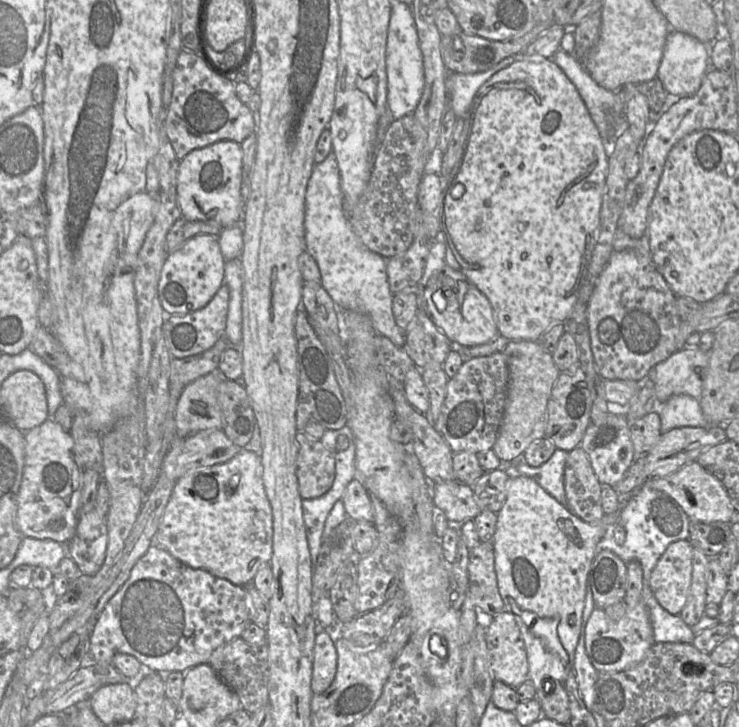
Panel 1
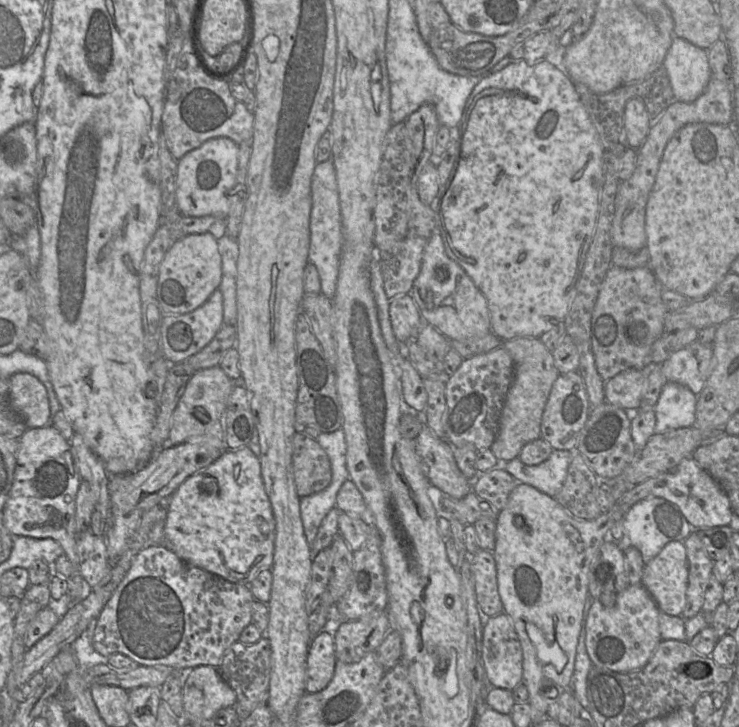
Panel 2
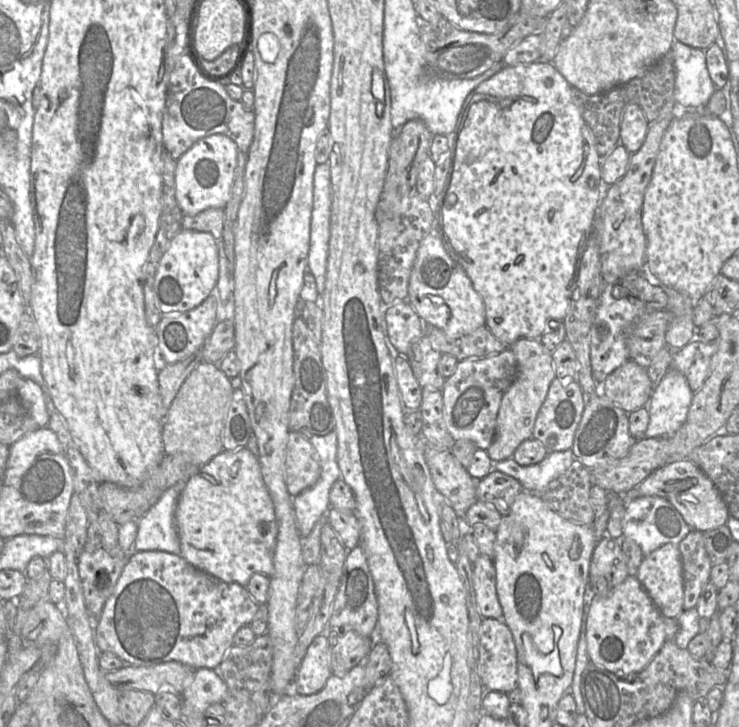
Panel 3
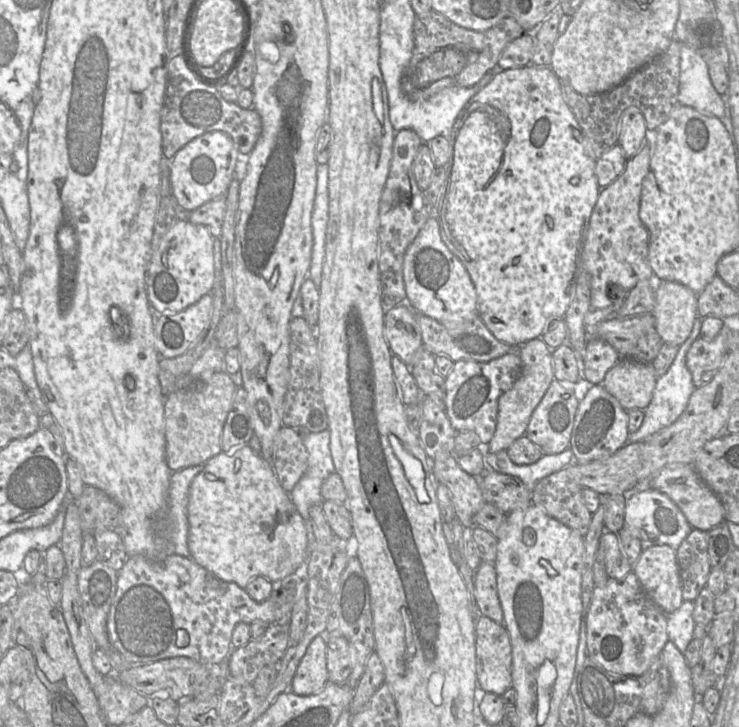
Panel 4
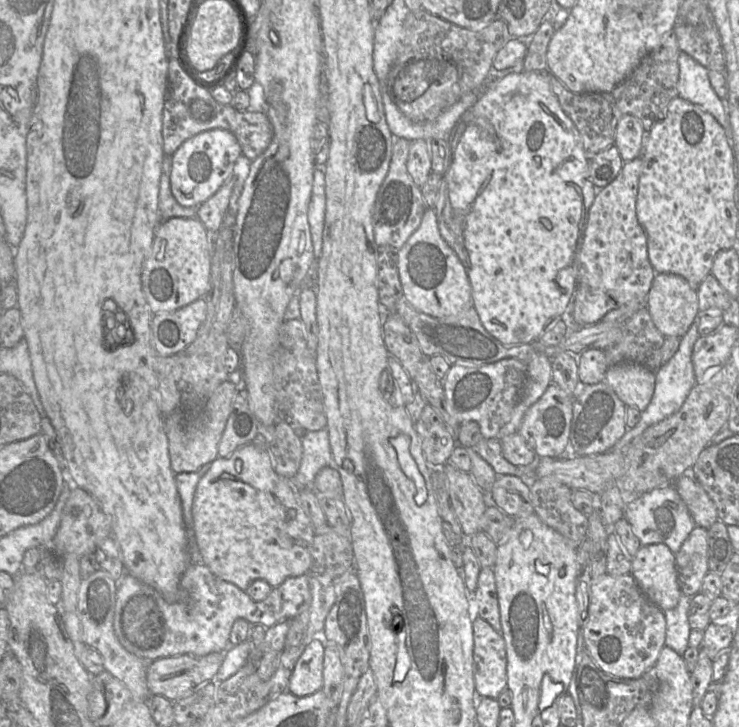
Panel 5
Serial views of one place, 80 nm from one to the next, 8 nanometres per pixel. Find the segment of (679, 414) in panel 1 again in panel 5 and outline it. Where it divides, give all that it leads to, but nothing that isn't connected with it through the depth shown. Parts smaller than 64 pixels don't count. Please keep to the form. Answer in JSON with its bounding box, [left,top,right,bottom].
[609,320,700,451]

